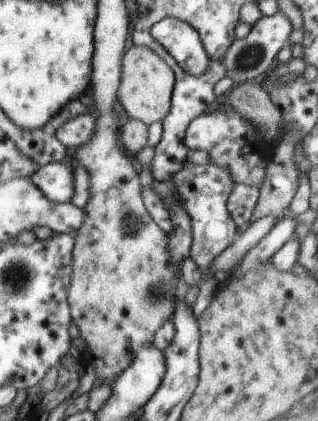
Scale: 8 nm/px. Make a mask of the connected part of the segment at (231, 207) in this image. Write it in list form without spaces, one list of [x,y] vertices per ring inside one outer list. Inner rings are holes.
[[[245,184],[234,185],[228,197],[227,211],[239,229],[251,222],[258,199],[258,187]]]

